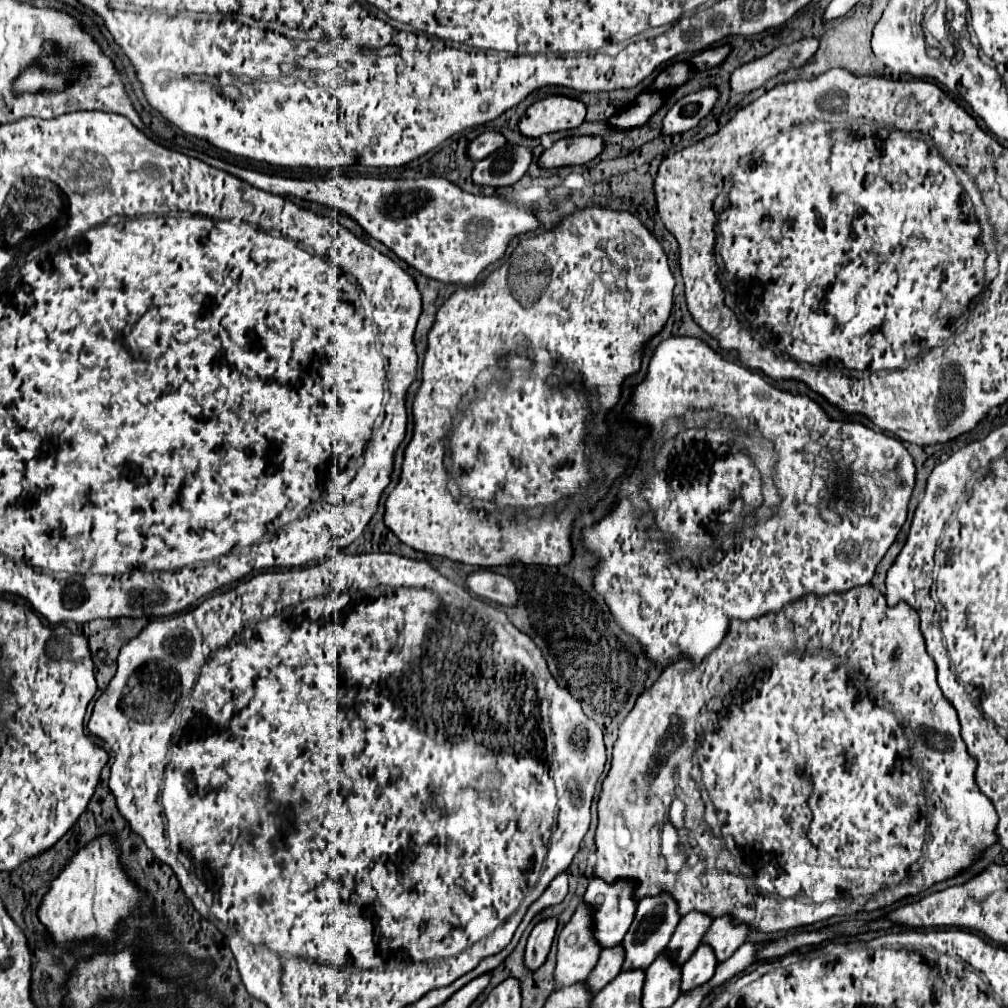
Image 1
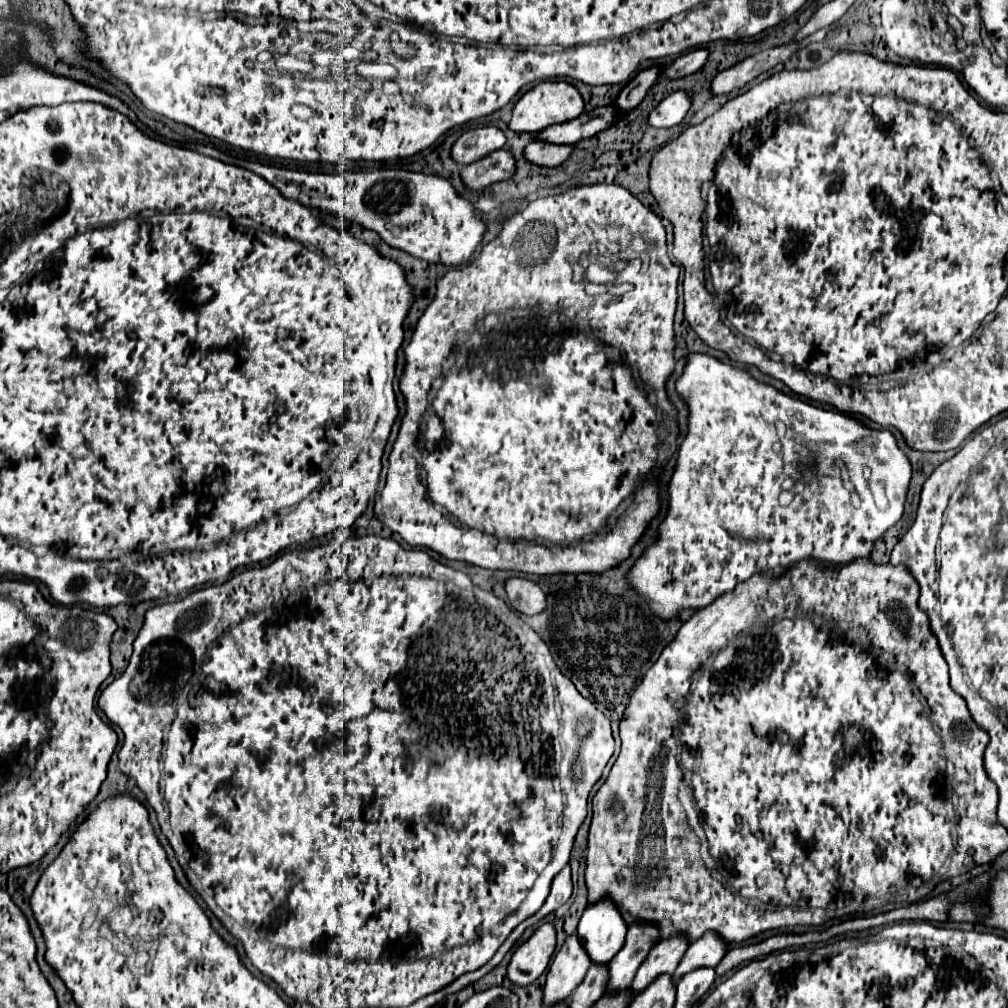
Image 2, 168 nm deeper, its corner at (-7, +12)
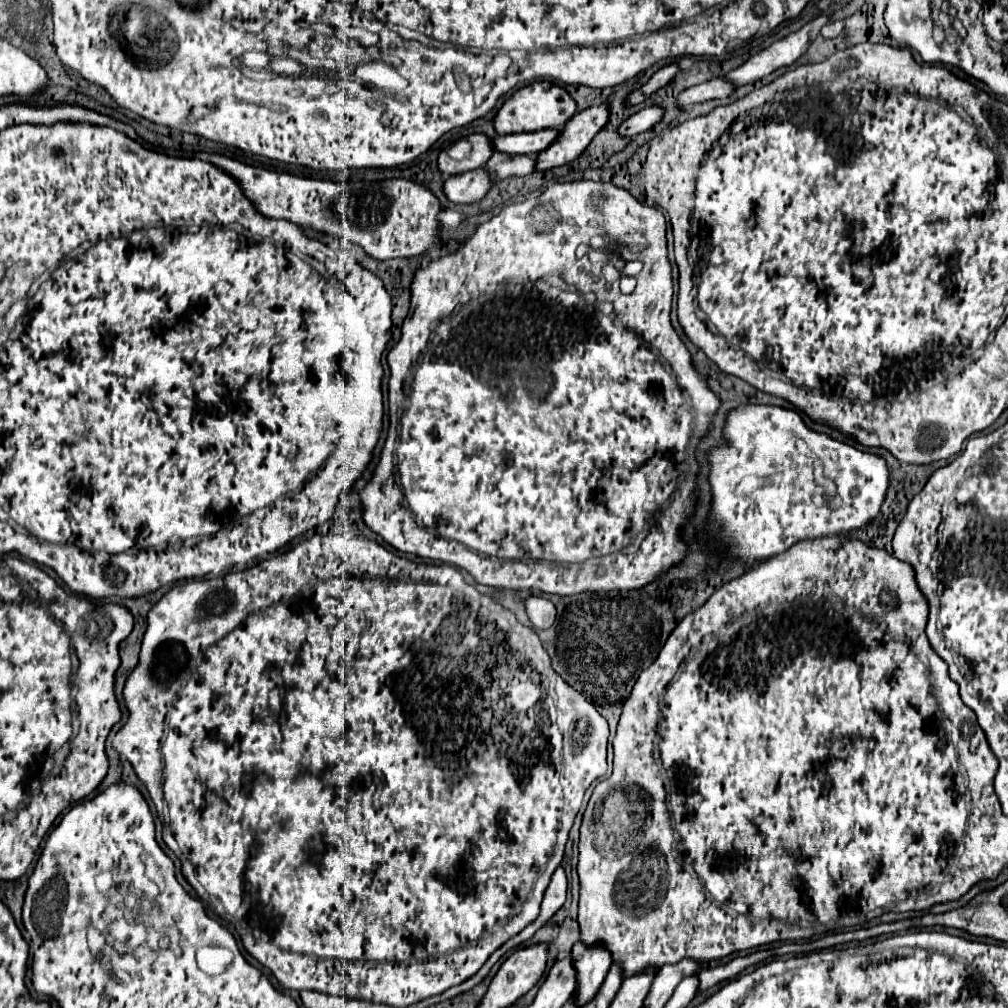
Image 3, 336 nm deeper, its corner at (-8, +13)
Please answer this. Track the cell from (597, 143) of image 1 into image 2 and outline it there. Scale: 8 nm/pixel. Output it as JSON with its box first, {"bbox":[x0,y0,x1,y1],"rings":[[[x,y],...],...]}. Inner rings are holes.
{"bbox":[523,143,573,167],"rings":[[[529,143],[523,151],[525,159],[533,165],[539,165],[539,167],[557,167],[561,165],[569,153],[573,151],[571,145],[555,145],[555,143]]]}

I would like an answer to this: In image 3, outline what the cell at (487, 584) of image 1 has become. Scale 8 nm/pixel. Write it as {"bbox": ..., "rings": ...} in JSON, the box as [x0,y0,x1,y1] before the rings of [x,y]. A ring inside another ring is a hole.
{"bbox":[524,596,556,628],"rings":[[[528,596],[524,600],[524,608],[526,608],[526,614],[534,626],[550,628],[554,624],[556,608],[550,600],[546,600],[542,596]]]}

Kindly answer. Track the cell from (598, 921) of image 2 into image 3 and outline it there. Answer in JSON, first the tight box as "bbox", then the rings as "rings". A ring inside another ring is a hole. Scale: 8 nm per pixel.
{"bbox":[572,940,612,1006],"rings":[[[578,940],[572,948],[572,960],[578,970],[578,1006],[584,1006],[600,988],[604,982],[610,964],[612,964],[612,954],[606,950],[606,946],[598,944],[584,944]]]}

